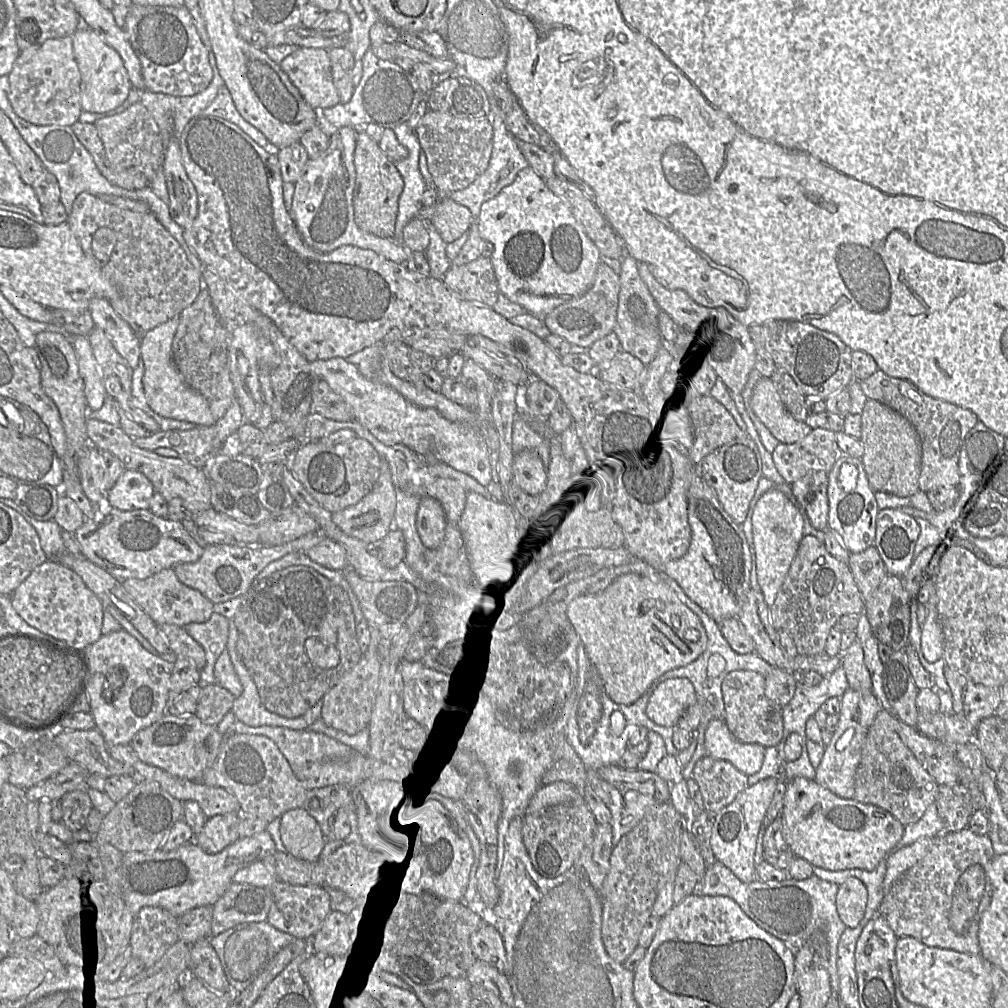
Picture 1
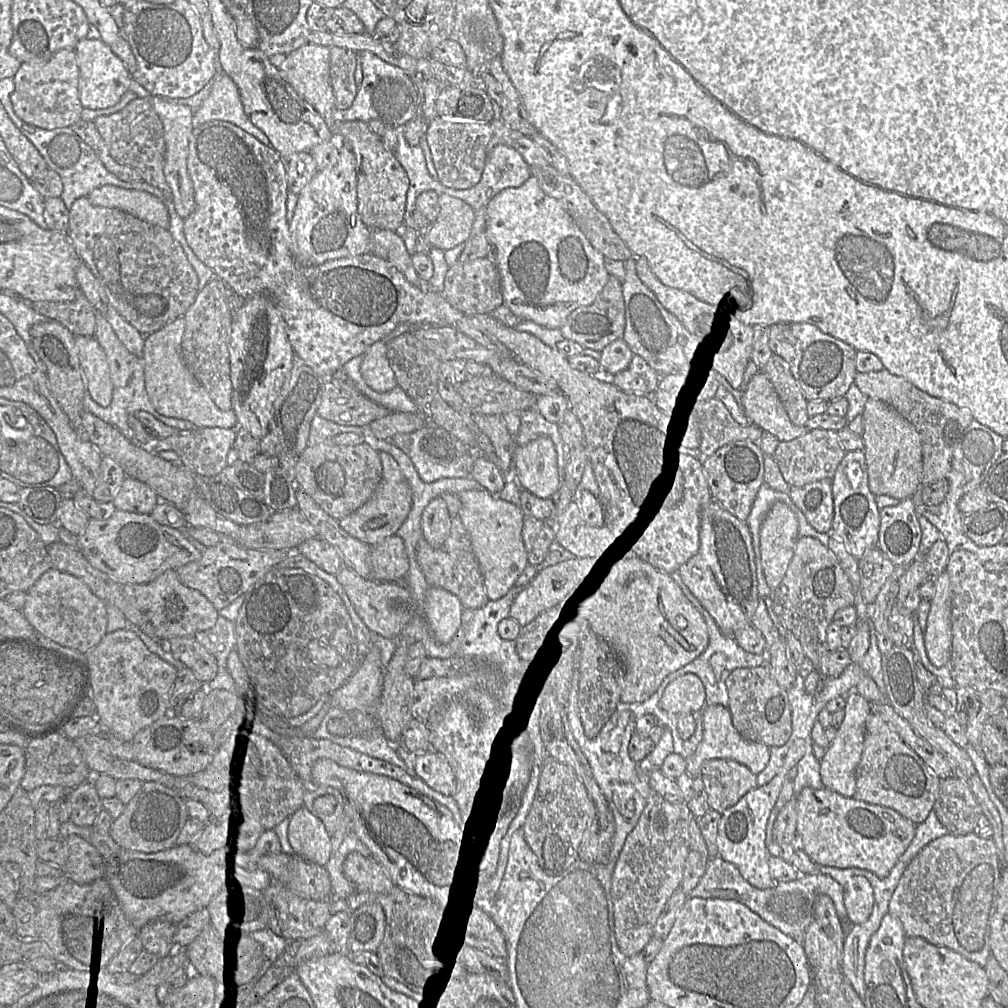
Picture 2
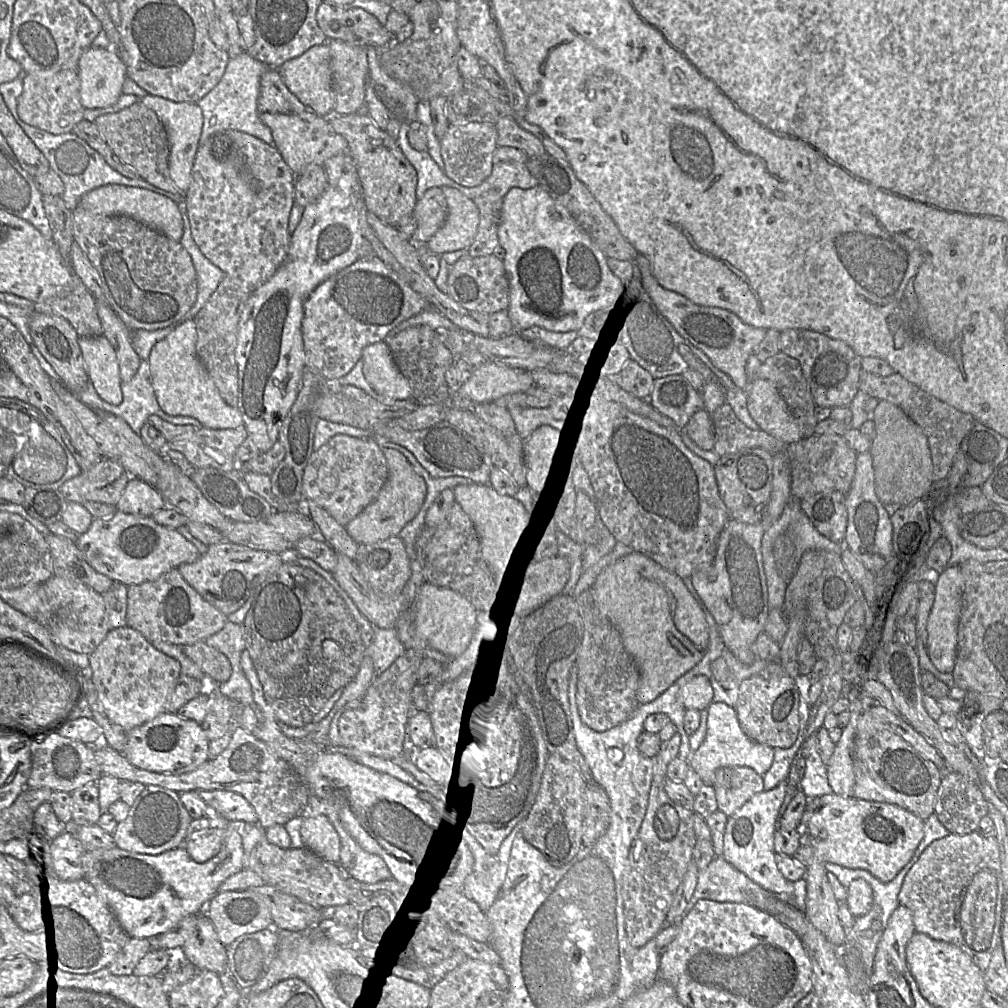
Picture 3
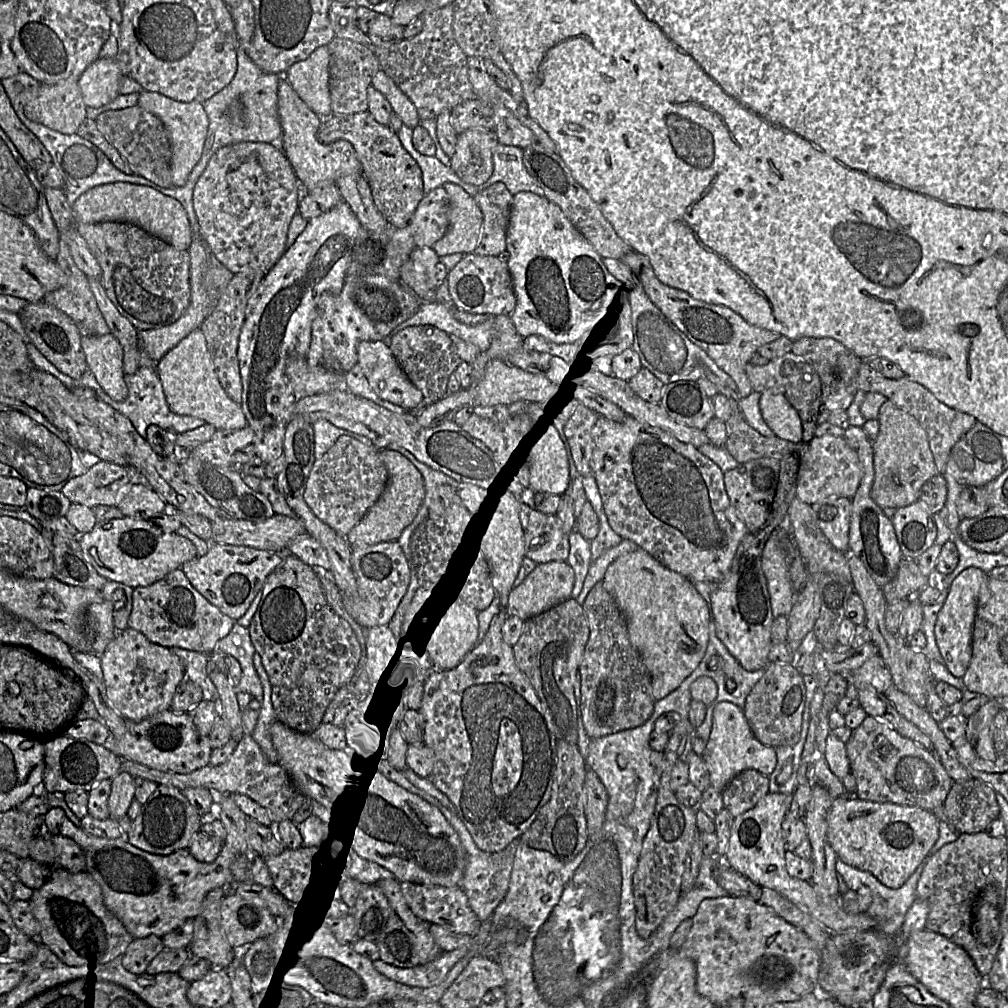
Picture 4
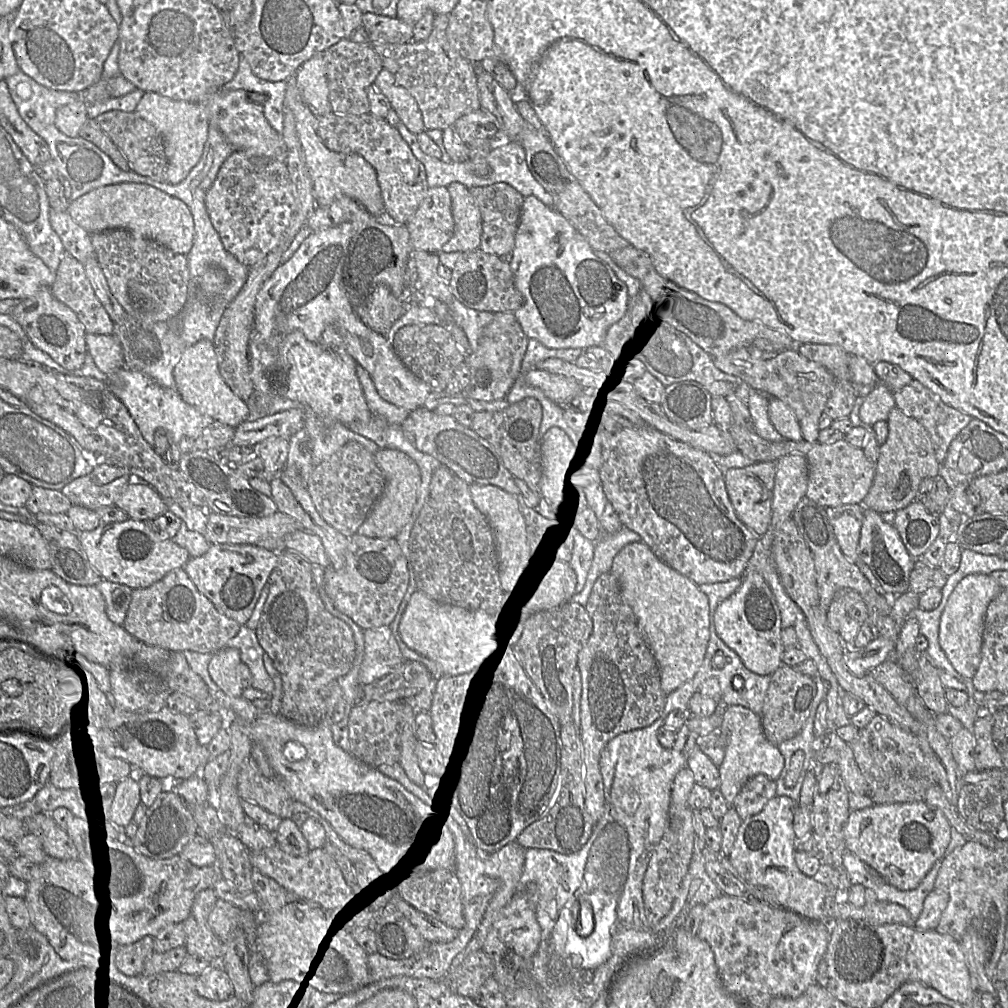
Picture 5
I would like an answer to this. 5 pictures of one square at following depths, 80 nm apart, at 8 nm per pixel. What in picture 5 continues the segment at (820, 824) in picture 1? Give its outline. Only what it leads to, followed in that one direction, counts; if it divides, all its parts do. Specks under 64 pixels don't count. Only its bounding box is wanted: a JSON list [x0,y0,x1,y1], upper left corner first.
[845,801,952,890]

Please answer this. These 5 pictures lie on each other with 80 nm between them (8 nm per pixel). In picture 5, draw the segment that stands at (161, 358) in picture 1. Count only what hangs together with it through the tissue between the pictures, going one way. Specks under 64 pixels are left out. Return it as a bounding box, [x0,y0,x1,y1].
[173,339,249,427]

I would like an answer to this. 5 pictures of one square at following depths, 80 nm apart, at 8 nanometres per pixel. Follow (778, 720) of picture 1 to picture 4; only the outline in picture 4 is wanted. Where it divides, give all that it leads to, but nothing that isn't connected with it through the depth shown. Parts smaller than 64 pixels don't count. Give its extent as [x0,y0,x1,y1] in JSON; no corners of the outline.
[743,663,805,748]

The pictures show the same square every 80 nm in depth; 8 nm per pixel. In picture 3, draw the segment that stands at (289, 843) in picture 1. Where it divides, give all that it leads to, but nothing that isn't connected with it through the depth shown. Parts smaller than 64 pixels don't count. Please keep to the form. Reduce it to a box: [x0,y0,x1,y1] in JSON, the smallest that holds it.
[300,816,341,863]

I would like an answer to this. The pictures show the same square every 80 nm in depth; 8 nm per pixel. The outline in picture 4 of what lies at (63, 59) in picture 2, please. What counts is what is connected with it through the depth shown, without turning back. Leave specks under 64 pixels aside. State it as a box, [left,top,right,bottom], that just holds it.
[24,80,87,134]

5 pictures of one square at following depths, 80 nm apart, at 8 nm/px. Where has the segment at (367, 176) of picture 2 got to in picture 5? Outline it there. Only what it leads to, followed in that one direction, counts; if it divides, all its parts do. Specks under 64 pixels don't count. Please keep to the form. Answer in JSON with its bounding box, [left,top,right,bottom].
[318,112,430,225]

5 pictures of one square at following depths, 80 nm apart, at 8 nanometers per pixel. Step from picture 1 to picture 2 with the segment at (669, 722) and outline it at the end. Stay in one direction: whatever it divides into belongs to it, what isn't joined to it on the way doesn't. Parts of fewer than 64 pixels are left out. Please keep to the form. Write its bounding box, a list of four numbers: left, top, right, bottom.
[659,674,706,717]

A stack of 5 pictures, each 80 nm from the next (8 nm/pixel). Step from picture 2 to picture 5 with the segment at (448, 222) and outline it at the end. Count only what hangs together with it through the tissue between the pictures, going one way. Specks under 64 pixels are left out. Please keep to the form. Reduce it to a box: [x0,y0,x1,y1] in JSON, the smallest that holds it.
[442,183,482,252]

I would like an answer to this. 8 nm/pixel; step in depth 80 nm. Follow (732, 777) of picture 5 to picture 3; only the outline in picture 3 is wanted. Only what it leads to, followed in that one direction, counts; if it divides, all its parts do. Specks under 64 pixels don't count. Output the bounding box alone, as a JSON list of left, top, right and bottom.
[687,702,774,786]

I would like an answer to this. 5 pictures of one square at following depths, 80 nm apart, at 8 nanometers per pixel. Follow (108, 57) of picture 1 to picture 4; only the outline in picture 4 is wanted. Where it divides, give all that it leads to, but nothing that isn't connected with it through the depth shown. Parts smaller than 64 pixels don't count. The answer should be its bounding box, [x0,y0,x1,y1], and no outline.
[78,57,123,108]

